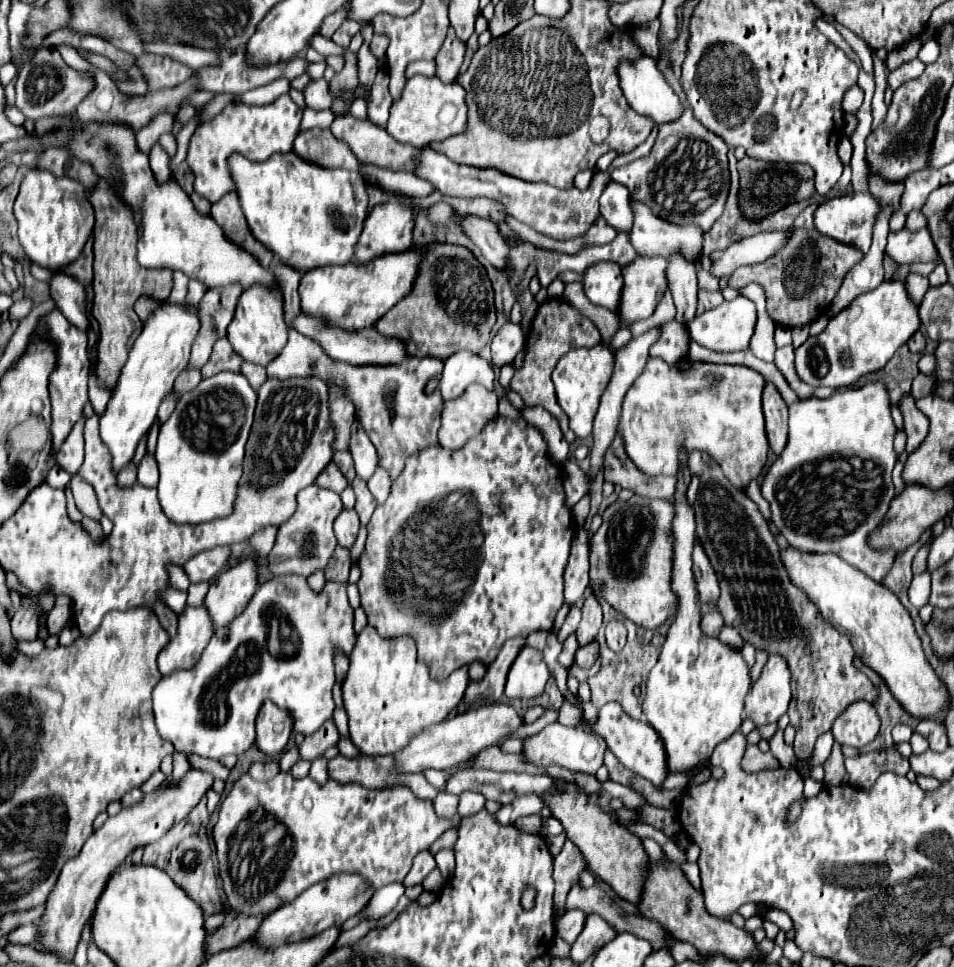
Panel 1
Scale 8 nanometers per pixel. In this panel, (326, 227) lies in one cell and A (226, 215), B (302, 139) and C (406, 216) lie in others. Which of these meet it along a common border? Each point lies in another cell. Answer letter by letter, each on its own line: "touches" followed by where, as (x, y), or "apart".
A: touches (251, 230)
B: touches (322, 165)
C: touches (359, 236)

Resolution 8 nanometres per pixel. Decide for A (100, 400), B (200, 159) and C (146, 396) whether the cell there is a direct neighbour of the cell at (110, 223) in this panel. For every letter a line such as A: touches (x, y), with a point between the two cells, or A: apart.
A: touches (99, 382)
B: apart
C: touches (127, 357)

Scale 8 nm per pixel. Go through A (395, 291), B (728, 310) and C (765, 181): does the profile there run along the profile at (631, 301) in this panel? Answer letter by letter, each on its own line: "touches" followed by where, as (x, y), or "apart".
A: apart
B: apart
C: apart

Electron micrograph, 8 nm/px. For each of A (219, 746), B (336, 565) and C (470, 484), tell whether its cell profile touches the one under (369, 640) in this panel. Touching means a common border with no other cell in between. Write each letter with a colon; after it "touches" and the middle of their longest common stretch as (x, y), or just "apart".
A: touches (354, 645)
B: apart
C: touches (416, 653)

